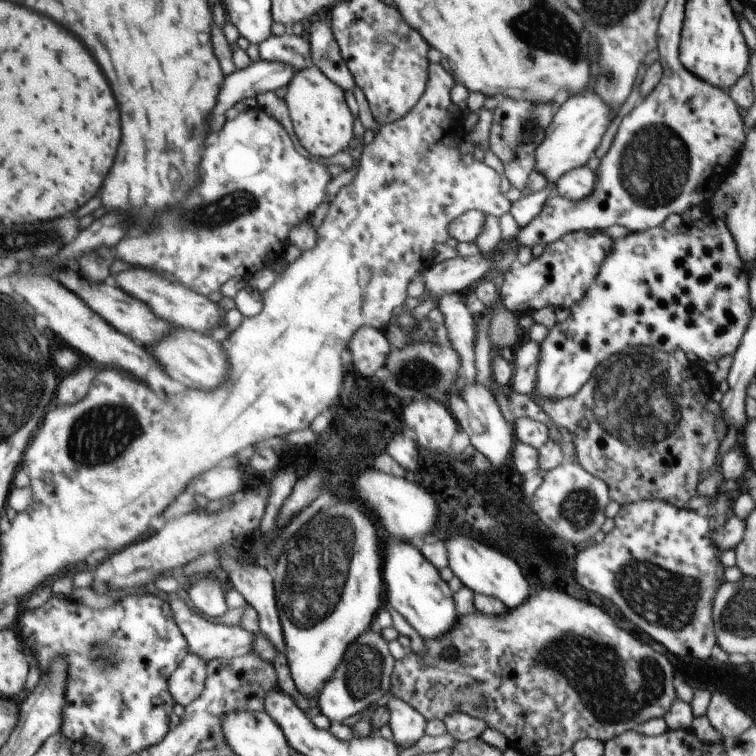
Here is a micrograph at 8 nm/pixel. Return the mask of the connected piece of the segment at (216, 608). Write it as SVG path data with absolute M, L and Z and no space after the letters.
M213 574L207 578L195 581L184 594L193 603L195 610L209 616L209 618L221 618L227 614L229 606L225 602L225 592L217 580L213 580Z

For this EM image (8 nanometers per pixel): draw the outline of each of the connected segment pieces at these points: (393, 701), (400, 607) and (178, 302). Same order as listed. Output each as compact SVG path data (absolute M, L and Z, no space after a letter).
M390 693L387 697L385 707L389 711L388 726L393 742L399 745L419 740L424 735L425 717L399 697Z
M395 538L387 544L387 564L383 564L383 576L387 578L387 602L410 624L411 628L425 640L437 639L448 634L457 624L458 613L447 584L439 578L437 570L425 562L415 546Z
M143 268L125 270L117 276L117 284L131 296L147 303L147 306L152 308L159 318L177 327L206 333L209 328L219 326L219 322L223 320L224 312L221 310L219 302L211 302L207 296L195 292L183 283L173 283L171 280L167 280L165 275L160 275L155 271L151 272L151 270L143 270Z

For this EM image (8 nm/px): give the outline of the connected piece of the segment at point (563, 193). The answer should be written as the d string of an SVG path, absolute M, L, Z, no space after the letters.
M585 165L567 171L555 182L556 194L562 199L576 201L587 196L594 185L594 174Z

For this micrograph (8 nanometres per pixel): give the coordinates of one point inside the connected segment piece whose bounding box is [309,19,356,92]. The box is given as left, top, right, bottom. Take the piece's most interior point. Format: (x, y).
(325, 51)

